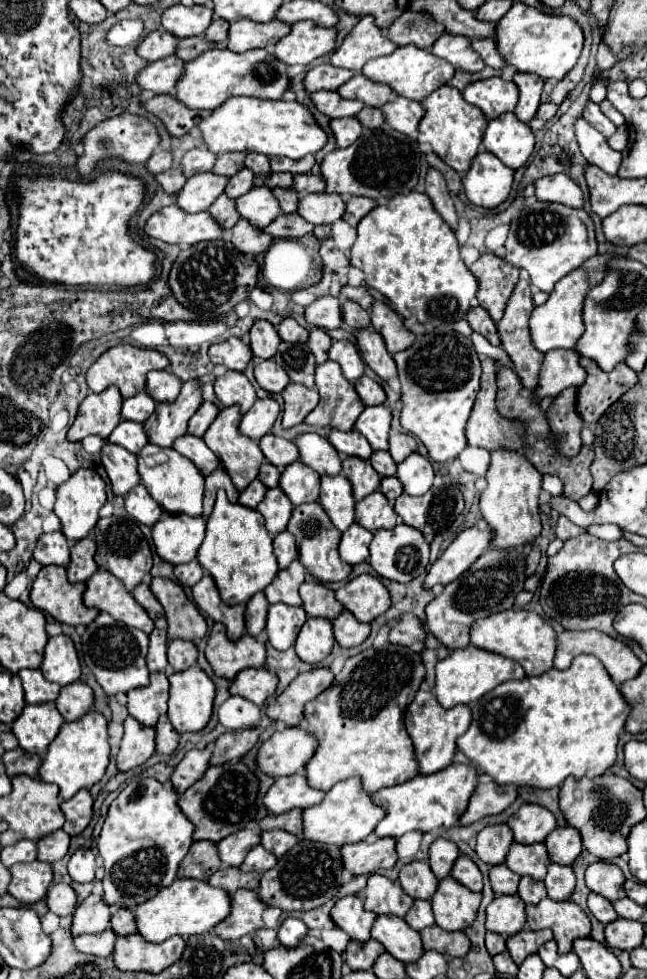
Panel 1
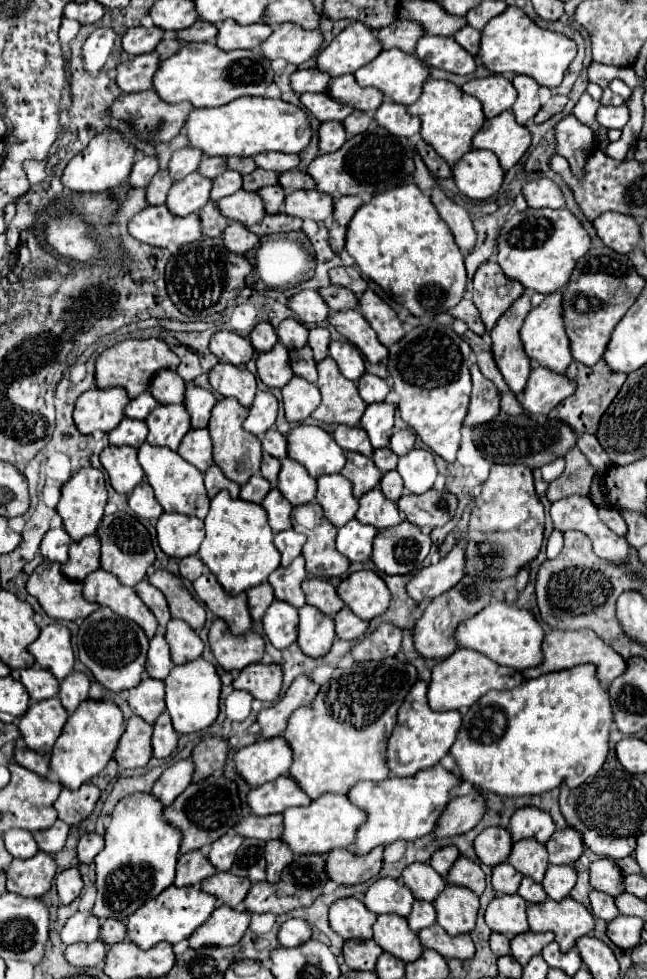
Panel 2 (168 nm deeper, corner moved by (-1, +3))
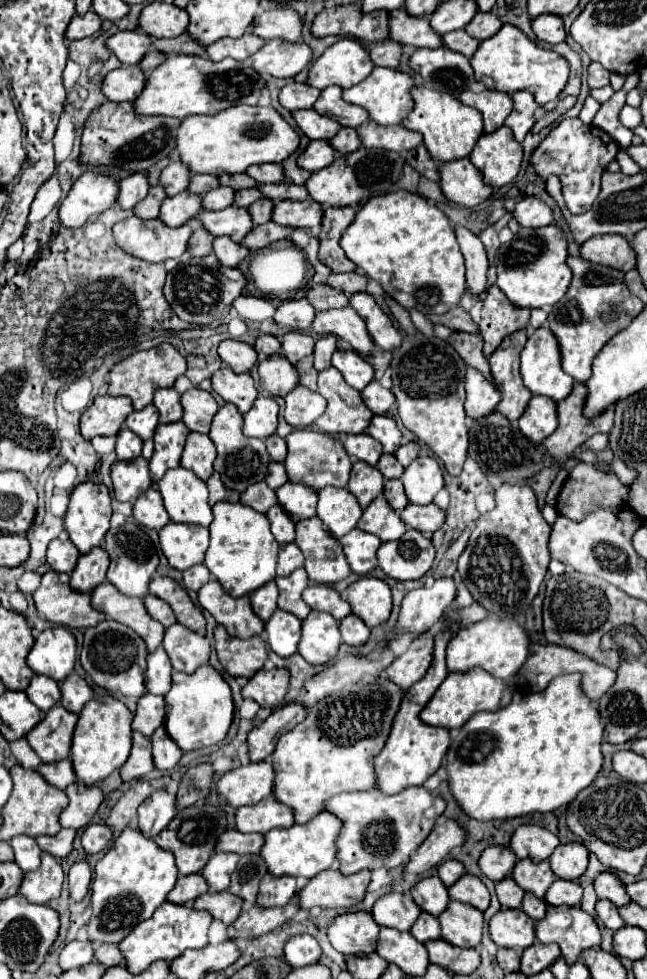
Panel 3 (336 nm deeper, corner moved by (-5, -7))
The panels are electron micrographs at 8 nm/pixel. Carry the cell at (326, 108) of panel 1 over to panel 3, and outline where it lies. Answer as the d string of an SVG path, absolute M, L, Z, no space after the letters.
M308 108L308 110L294 110L294 120L296 124L300 126L300 130L310 138L310 140L316 140L316 138L326 138L326 140L332 140L334 134L342 128L338 122L334 122L332 118L328 116L322 116L318 114L316 110Z

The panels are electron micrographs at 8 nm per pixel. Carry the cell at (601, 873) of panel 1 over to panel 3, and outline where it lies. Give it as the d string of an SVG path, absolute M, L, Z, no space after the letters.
M602 872L602 874L598 874L596 880L594 880L594 888L596 888L598 898L610 900L618 908L630 902L630 898L628 898L628 894L624 890L624 884L620 882L620 878L614 872Z

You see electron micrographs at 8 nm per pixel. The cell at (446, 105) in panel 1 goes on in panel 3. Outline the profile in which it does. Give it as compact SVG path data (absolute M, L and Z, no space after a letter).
M416 86L412 90L412 98L414 110L404 118L402 124L424 136L424 146L428 148L430 156L440 164L468 158L474 142L478 142L478 138L484 134L482 114L470 106L464 106L460 100L452 98L446 92L436 92L424 86Z

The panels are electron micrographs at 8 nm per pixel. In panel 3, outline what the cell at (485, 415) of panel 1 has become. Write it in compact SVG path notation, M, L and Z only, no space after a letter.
M468 368L466 374L466 414L470 418L484 418L488 414L492 414L498 406L498 402L502 400L500 392L490 386L490 382L486 382L486 378L474 370Z

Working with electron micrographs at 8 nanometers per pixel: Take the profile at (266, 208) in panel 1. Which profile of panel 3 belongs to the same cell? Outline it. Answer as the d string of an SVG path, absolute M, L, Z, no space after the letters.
M230 206L224 210L204 210L198 220L202 222L202 226L206 226L206 230L210 230L210 234L214 236L230 236L234 238L234 242L242 242L246 238L246 234L254 228L252 216L248 212L248 208L238 208L238 206Z

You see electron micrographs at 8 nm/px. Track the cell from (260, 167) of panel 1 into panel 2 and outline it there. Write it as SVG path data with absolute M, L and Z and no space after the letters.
M228 158L228 170L238 170L240 174L250 174L256 170L252 158Z

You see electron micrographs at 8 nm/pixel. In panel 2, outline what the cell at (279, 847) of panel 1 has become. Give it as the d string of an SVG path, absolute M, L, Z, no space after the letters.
M270 840L266 844L264 858L266 858L266 880L270 884L276 884L282 870L290 866L294 854L290 852L290 848L286 848L286 844L282 844L282 840Z

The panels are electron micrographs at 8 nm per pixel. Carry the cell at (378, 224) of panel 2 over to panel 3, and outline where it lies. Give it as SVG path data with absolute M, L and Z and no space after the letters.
M398 190L398 192L378 196L378 198L370 198L370 202L366 202L358 210L354 222L344 232L340 246L346 252L346 256L368 278L378 280L384 292L406 310L414 308L424 314L430 314L430 312L444 314L446 310L456 308L460 304L462 294L466 292L464 258L460 254L452 224L434 204L428 204L422 196L412 194L408 190Z

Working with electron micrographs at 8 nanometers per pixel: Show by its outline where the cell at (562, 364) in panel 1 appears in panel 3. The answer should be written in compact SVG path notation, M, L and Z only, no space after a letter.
M532 396L526 406L526 412L518 422L522 434L526 434L534 444L540 444L558 426L556 402L546 396Z

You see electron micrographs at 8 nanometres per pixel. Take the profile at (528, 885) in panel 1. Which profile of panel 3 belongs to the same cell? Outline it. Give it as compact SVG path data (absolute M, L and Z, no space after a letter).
M526 892L524 900L522 900L522 910L534 920L542 920L546 914L546 902L536 898L532 892Z

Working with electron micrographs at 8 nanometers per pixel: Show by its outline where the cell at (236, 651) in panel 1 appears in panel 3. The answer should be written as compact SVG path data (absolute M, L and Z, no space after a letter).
M216 626L214 640L214 648L218 652L222 668L234 678L250 678L266 662L266 642L262 638L238 640L232 638L224 626Z

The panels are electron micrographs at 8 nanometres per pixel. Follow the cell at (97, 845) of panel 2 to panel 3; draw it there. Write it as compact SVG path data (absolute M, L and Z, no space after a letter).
M92 824L82 834L82 846L86 854L100 854L108 848L108 842L112 840L112 830L104 824Z

